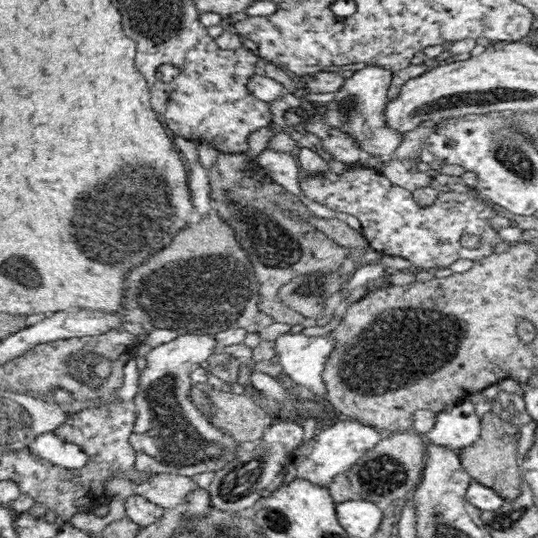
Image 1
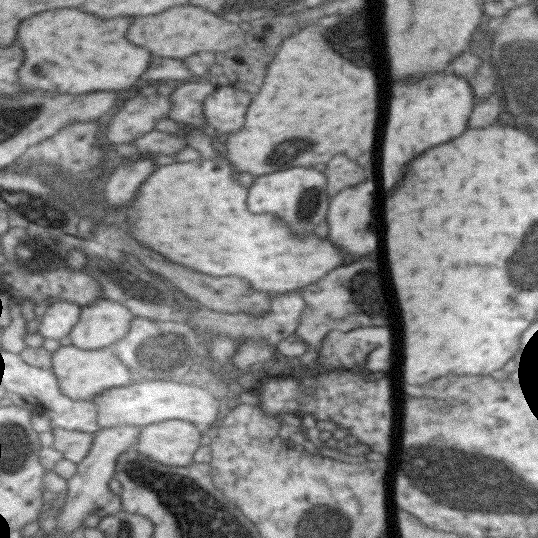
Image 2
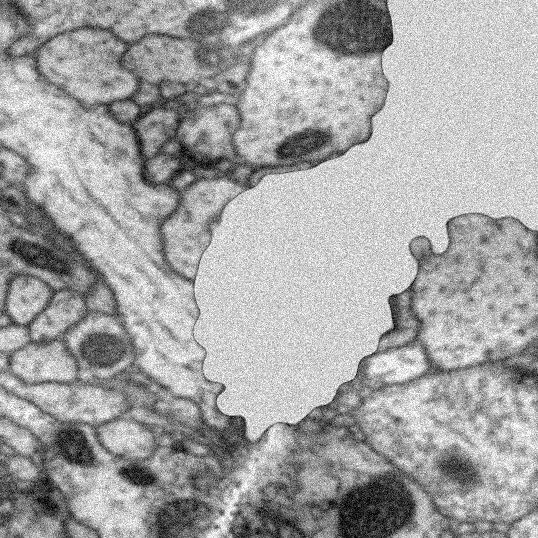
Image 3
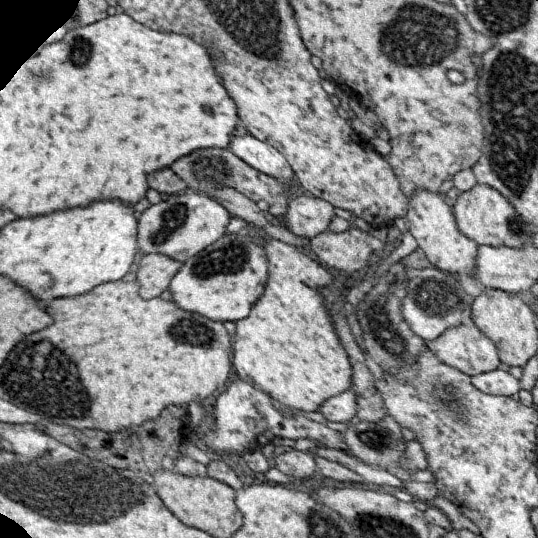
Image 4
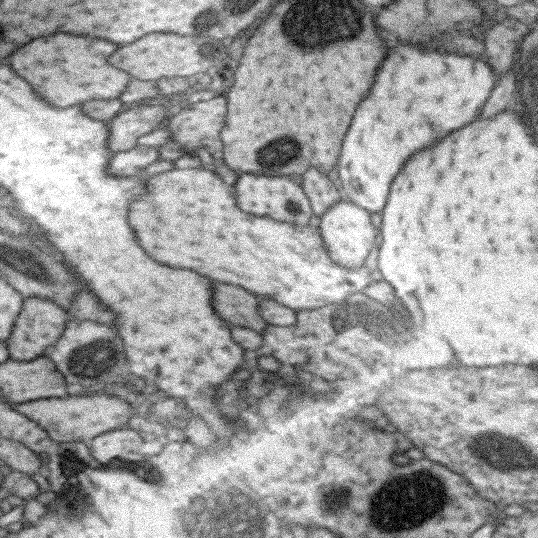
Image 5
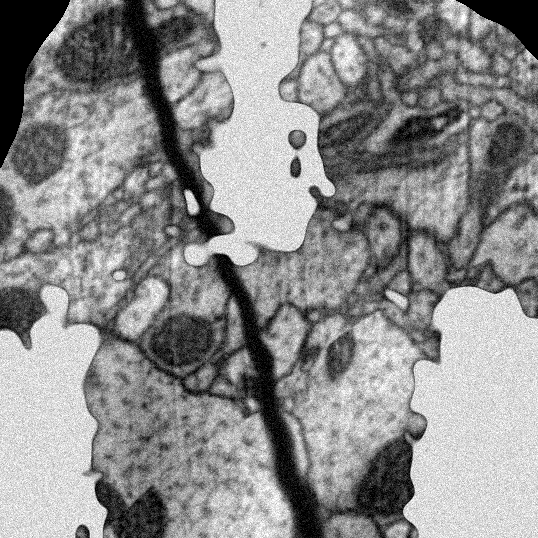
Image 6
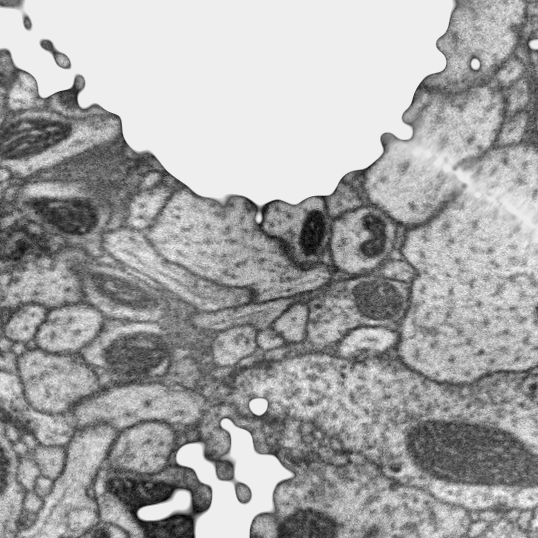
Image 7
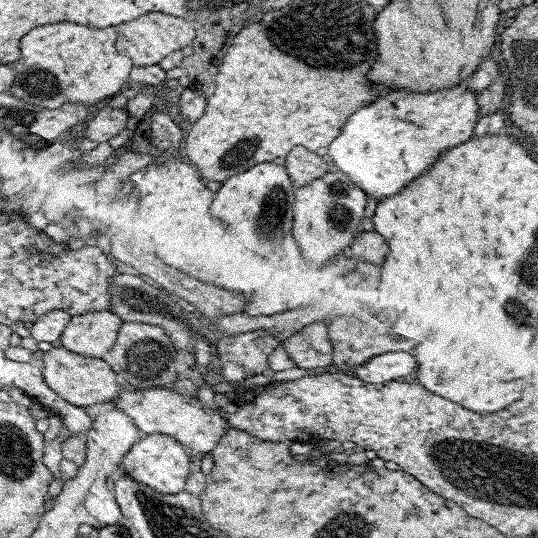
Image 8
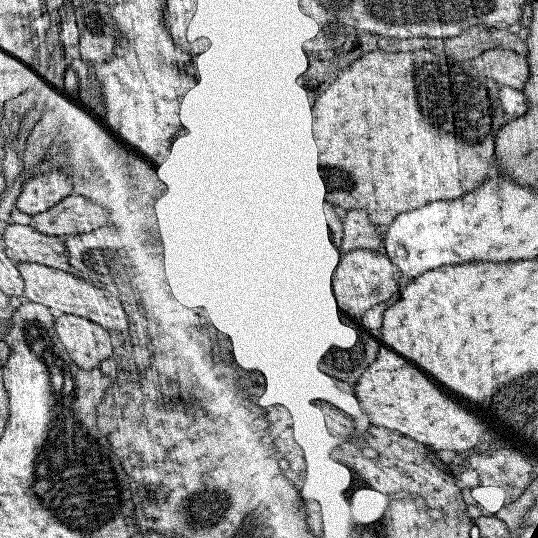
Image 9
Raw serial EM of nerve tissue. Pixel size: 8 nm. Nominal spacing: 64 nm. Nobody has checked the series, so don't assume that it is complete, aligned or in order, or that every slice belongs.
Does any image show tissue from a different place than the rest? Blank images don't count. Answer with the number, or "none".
1

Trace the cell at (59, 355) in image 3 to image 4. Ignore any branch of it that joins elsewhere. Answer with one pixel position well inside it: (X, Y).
(509, 322)

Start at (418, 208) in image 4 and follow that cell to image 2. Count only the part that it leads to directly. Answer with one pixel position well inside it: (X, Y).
(138, 405)

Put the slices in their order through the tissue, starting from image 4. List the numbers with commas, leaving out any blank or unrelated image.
4, 8, 7, 2, 6, 9, 5, 3

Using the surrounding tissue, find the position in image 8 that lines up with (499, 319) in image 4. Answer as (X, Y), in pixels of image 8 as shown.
(92, 382)

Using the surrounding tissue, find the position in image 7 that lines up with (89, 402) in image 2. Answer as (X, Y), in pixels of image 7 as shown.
(57, 410)

